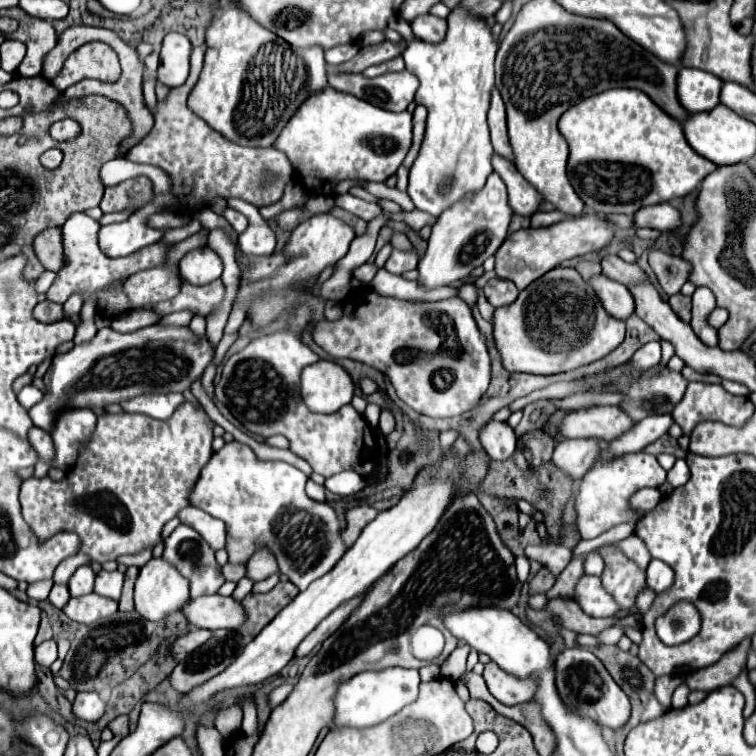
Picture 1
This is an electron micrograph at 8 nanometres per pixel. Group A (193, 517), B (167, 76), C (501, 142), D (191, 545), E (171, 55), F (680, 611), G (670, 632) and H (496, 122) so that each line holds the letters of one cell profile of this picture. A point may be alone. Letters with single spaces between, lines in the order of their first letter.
A
B E
C H
D
F G

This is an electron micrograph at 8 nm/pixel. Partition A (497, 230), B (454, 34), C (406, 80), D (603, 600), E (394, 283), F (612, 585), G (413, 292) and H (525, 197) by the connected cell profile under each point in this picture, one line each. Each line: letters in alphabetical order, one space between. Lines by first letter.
A
B
C
D
E G
F
H

